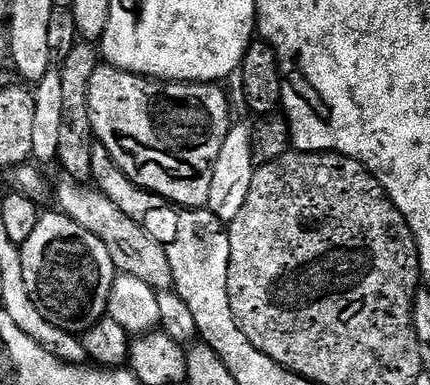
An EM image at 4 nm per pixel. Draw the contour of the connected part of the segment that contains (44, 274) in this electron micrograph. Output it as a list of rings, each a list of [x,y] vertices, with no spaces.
[[[58,210],[44,211],[33,234],[21,246],[20,258],[29,298],[45,322],[61,331],[84,334],[107,316],[109,294],[117,275],[115,263],[105,250],[105,242],[77,226],[73,218]]]

